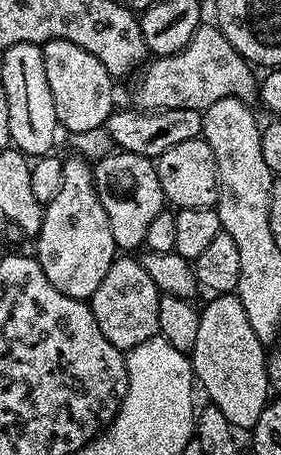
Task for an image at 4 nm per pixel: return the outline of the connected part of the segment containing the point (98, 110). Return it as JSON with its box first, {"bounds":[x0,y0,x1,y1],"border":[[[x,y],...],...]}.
{"bounds":[41,37,117,134],"border":[[[60,37],[44,41],[41,48],[45,59],[45,79],[49,79],[49,91],[53,91],[53,107],[60,126],[67,129],[68,134],[104,128],[117,104],[116,82],[111,73],[105,71],[101,59],[85,51],[85,47],[77,47],[77,43],[69,43]]]}

